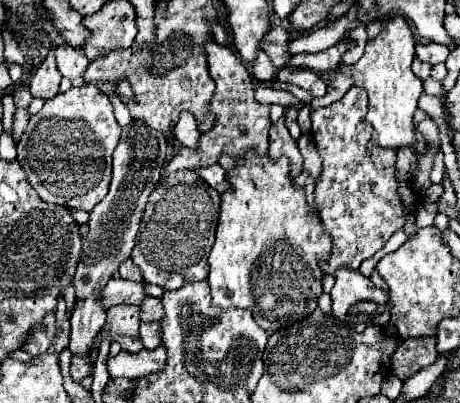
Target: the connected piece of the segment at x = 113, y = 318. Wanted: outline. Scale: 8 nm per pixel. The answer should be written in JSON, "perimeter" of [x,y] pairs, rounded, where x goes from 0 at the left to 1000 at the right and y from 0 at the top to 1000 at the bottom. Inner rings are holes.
{"perimeter":[[[248,759],[243,769],[235,769],[230,809],[222,814],[222,829],[213,829],[204,859],[213,864],[222,834],[239,824],[243,844],[257,849],[265,868],[274,873],[309,868],[309,849],[300,839],[300,809],[304,809],[300,774],[304,774],[300,759]]]}

